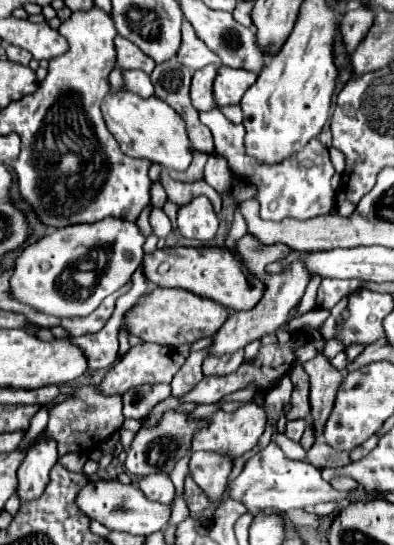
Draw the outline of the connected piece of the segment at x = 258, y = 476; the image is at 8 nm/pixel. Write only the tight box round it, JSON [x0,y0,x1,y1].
[228,442,378,512]

